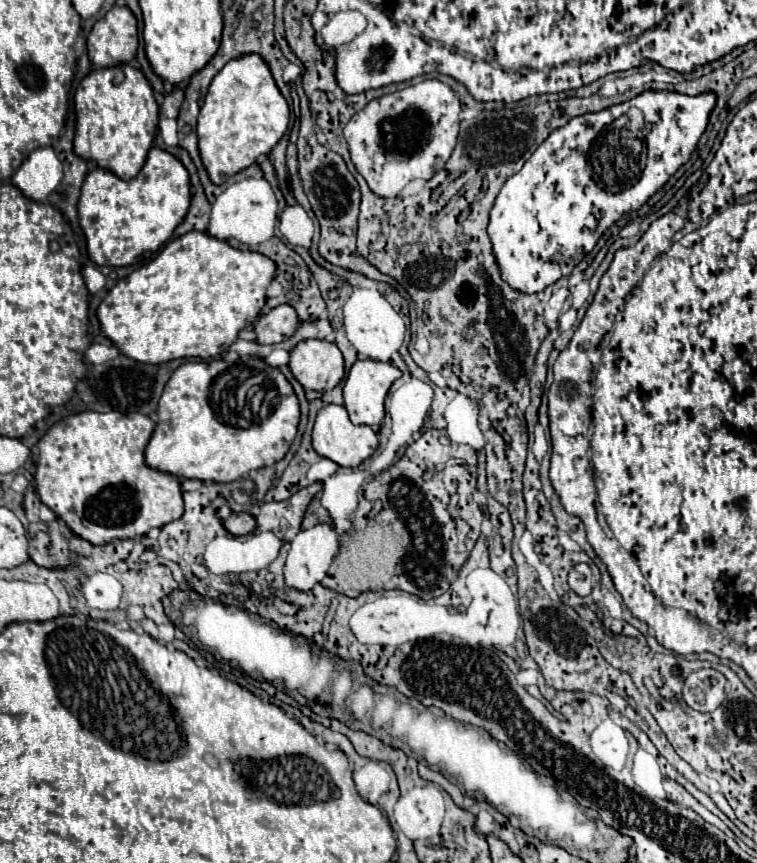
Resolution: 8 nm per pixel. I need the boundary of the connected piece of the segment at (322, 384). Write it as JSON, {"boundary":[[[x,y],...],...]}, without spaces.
{"boundary":[[[302,340],[290,352],[292,376],[306,388],[326,392],[344,378],[344,360],[336,344],[324,340]]]}

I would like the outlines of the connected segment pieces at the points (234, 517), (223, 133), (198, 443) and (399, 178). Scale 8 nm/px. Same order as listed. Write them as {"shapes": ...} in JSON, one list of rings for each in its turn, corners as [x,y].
{"shapes":[[[[240,512],[240,514],[230,514],[230,518],[224,520],[224,528],[234,534],[234,536],[244,536],[244,534],[250,534],[254,532],[256,528],[256,520],[252,514],[246,514],[246,512]]],[[[260,56],[230,60],[212,80],[198,116],[198,148],[208,178],[224,184],[230,176],[252,166],[260,154],[270,154],[288,128],[290,110],[266,62]]],[[[246,358],[246,362],[238,360],[232,364],[214,360],[204,366],[214,382],[198,382],[198,362],[182,364],[166,382],[156,410],[158,428],[154,428],[146,446],[146,464],[184,480],[196,478],[202,482],[234,482],[252,470],[272,466],[282,460],[296,438],[300,420],[298,398],[284,374],[260,358]]],[[[424,80],[414,86],[408,86],[400,92],[382,96],[366,104],[360,112],[352,116],[352,120],[344,128],[344,136],[350,146],[350,158],[362,178],[368,182],[370,190],[382,198],[396,198],[404,186],[416,178],[430,180],[438,170],[444,168],[448,162],[456,138],[458,138],[458,124],[460,124],[460,102],[456,94],[442,84],[440,80]]]]}

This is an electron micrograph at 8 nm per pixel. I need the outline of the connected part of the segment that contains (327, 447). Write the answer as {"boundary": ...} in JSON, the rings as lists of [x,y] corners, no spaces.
{"boundary":[[[328,404],[324,406],[314,422],[314,430],[312,430],[312,446],[314,450],[336,462],[338,466],[348,466],[348,468],[356,468],[360,466],[366,458],[370,458],[378,446],[378,436],[370,426],[354,426],[346,414],[344,406],[336,406],[336,404]]]}

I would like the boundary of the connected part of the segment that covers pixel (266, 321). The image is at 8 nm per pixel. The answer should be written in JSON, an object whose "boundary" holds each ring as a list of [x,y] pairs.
{"boundary":[[[288,304],[276,306],[254,322],[256,342],[258,344],[278,344],[296,332],[298,322],[300,320],[292,306]]]}

